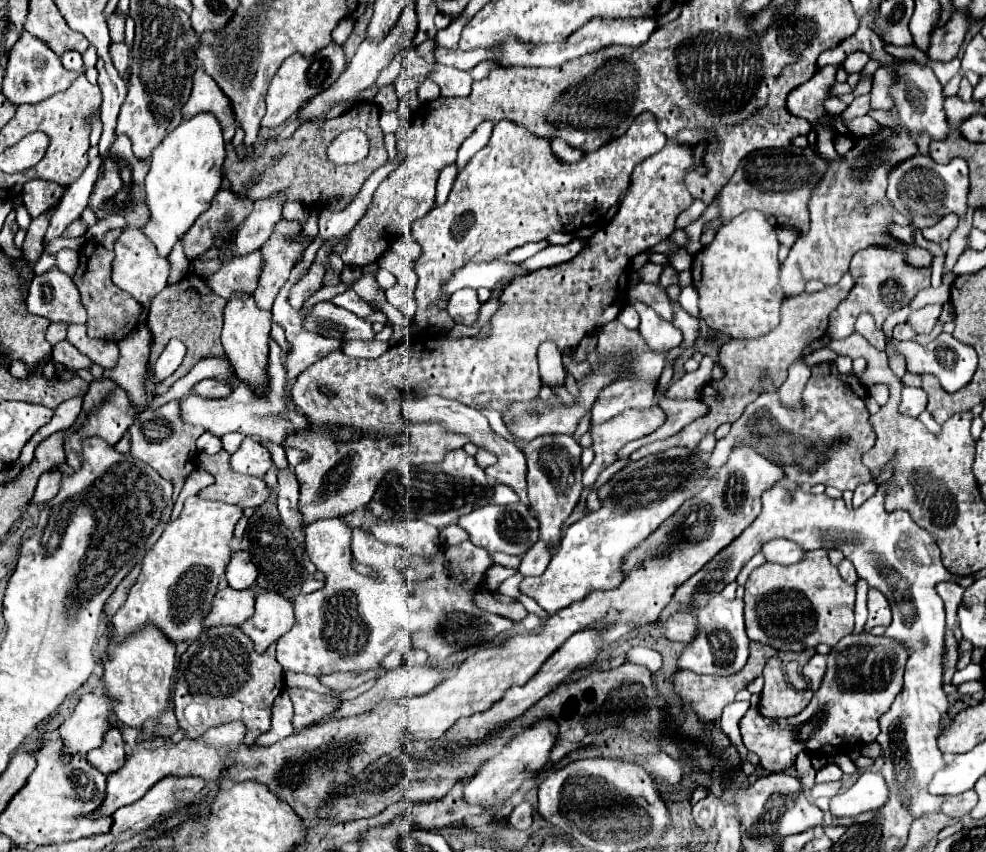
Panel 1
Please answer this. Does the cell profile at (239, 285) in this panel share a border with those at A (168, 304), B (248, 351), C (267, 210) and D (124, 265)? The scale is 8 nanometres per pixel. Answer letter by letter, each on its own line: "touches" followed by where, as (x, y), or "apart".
A: touches (213, 290)
B: touches (240, 294)
C: touches (249, 253)
D: apart

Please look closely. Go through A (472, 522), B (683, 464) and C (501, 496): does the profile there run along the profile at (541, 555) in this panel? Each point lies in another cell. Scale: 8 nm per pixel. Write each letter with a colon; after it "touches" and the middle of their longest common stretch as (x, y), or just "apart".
A: touches (530, 547)
B: touches (545, 568)
C: apart

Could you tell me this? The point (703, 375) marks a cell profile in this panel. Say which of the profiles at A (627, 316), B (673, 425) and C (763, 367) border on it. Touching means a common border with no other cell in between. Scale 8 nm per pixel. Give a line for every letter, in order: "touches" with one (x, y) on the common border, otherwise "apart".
A: apart
B: touches (679, 399)
C: touches (703, 387)

